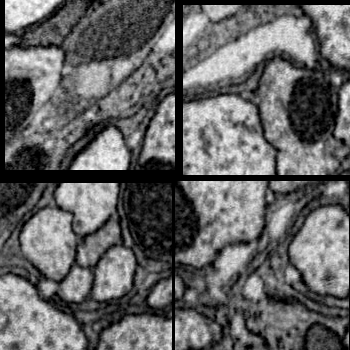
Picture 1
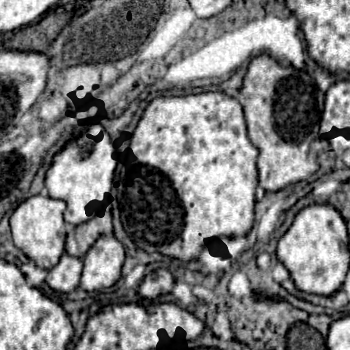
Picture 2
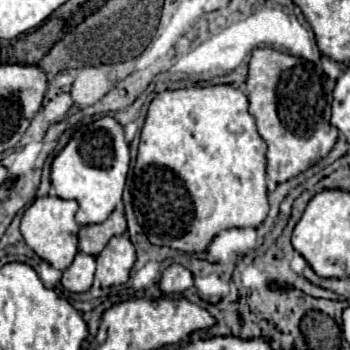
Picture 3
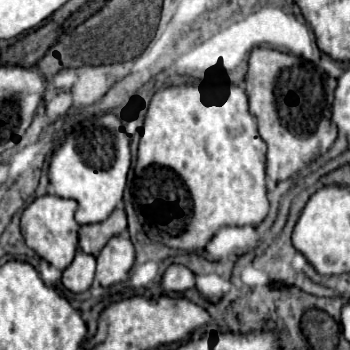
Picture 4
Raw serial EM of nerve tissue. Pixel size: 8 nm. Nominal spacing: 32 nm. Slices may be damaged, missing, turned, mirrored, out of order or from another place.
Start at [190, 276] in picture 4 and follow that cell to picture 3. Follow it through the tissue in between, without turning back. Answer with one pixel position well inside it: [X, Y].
[177, 279]

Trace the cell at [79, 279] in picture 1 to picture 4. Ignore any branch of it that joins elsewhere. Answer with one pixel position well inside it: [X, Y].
[78, 278]

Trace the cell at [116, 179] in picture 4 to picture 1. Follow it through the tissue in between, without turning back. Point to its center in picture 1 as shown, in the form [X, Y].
[90, 188]

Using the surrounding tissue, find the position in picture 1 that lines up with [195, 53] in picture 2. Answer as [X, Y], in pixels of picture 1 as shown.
[208, 54]

